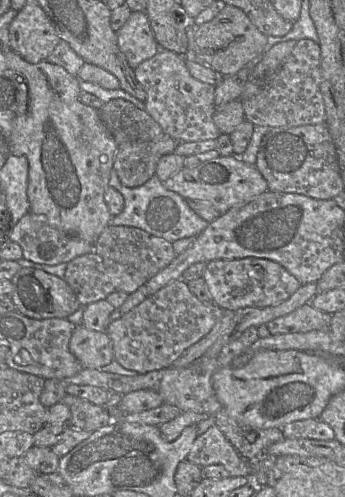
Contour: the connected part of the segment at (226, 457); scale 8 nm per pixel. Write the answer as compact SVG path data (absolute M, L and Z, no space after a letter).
M212 426L198 435L186 457L186 460L200 467L222 465L230 477L245 477L250 473L256 476L257 470L264 471L264 458L243 459L223 433Z

